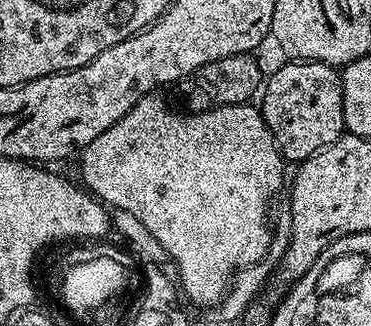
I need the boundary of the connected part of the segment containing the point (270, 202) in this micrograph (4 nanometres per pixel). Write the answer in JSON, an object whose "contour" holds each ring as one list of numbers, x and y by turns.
{"contour":[[151,94,140,98,136,102,136,106,132,106,132,110,128,110,128,114,124,114,124,118,120,118,120,122,108,126,108,130,104,130,104,134,92,138,92,142,88,142,88,146,82,149,80,159,82,159,83,181,81,180,81,183,103,204,111,209,128,210,128,214,140,218,140,222,144,222,144,226,148,226,148,231,160,242,161,246,164,246,164,250,168,252,171,260,177,264,177,279,180,281,185,297,187,294,194,304,218,306,227,296,231,281,242,268,252,267,270,256,270,243,273,242,276,233,274,228,270,229,270,211,273,210,278,195,281,192,283,195,284,185,288,180,288,172,286,176,285,168,287,165,284,163,282,151,278,149,278,144,274,141,272,130,268,130,261,111,253,103,229,104,219,108,210,108,206,112,181,111,173,112,166,105,162,94]]}

